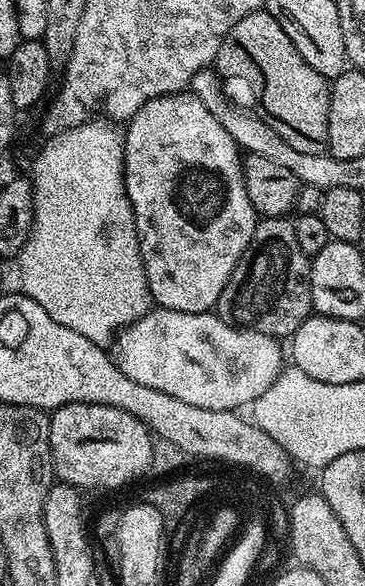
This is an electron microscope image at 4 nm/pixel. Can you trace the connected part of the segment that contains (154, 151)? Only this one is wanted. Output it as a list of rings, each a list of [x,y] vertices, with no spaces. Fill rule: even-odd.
[[[190,91],[181,93],[170,93],[157,99],[149,99],[145,107],[141,107],[131,116],[125,125],[125,136],[123,137],[123,186],[127,189],[127,198],[131,204],[131,210],[135,216],[135,230],[139,236],[139,255],[143,260],[143,271],[147,286],[151,292],[151,300],[160,309],[172,309],[182,313],[210,313],[216,307],[235,264],[248,252],[247,244],[252,244],[257,224],[255,208],[249,203],[247,192],[243,183],[243,162],[241,160],[241,149],[235,144],[233,138],[225,127],[213,114],[206,109],[201,99],[195,97]]]

